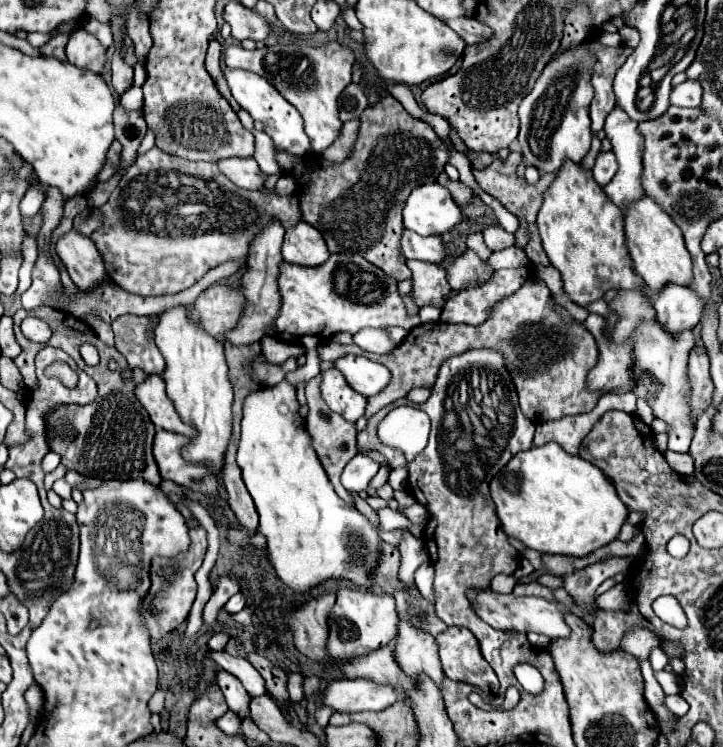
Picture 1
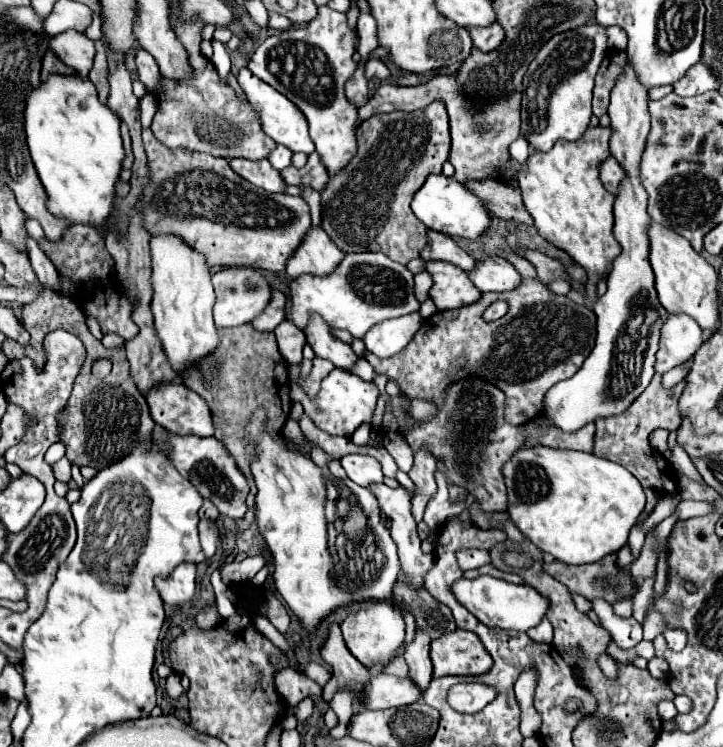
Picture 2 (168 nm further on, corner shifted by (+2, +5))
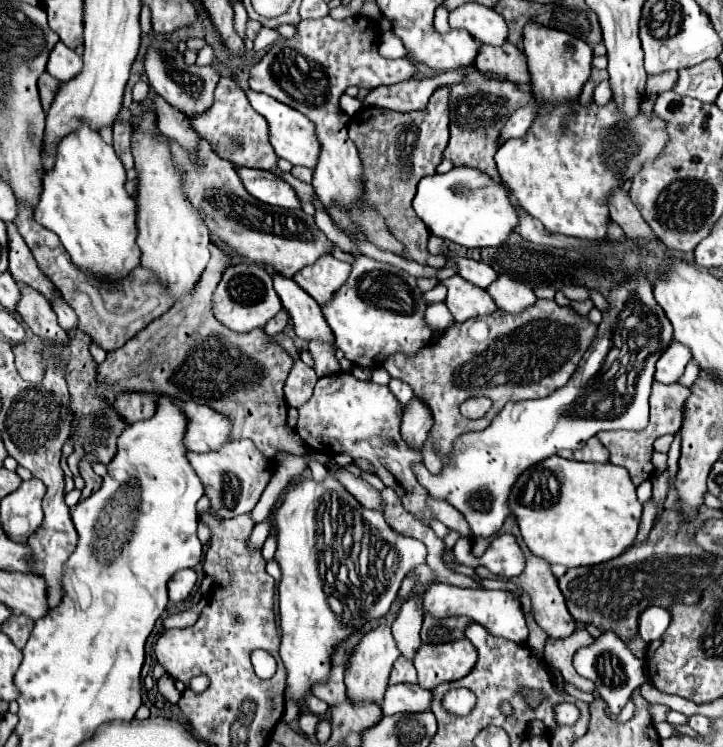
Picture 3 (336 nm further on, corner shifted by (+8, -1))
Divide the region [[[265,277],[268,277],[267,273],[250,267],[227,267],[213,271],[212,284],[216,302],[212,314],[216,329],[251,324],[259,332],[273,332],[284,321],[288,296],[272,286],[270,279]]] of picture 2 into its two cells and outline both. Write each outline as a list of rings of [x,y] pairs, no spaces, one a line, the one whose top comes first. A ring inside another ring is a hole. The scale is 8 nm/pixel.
[[[227,267],[213,271],[212,284],[216,302],[212,314],[216,329],[251,324],[251,321],[266,309],[272,297],[272,285],[270,279],[265,277],[268,277],[267,273],[250,267]]]
[[[272,286],[272,297],[266,309],[251,321],[251,326],[259,332],[273,332],[286,317],[287,301],[288,296],[277,287]]]

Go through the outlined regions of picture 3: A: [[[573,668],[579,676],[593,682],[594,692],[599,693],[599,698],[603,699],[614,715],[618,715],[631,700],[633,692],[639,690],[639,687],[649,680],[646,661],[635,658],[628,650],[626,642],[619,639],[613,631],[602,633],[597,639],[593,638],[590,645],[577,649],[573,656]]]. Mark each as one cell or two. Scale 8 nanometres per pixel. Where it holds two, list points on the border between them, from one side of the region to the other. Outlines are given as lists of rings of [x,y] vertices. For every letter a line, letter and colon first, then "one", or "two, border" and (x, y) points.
A: one

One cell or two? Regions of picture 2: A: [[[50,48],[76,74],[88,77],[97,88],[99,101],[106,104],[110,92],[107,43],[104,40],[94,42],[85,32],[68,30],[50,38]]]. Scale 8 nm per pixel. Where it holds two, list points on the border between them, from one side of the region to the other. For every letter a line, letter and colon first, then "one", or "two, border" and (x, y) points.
A: two, border (94, 42), (95, 53), (91, 68), (87, 74), (88, 76)

